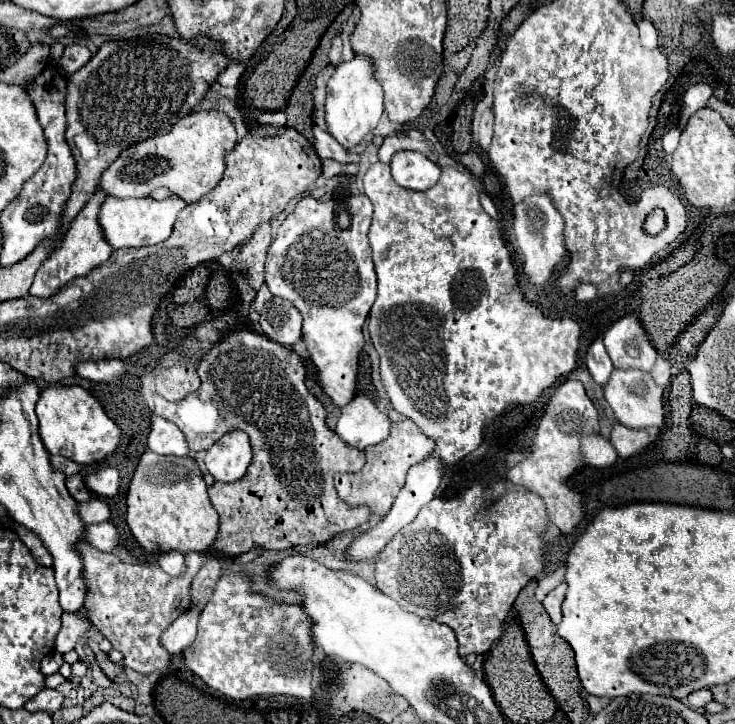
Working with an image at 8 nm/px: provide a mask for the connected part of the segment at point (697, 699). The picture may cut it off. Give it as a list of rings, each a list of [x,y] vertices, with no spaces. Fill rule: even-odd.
[[[697,690],[697,692],[693,692],[691,696],[689,696],[689,704],[693,706],[693,708],[703,708],[707,702],[711,702],[713,698],[711,698],[711,690]]]

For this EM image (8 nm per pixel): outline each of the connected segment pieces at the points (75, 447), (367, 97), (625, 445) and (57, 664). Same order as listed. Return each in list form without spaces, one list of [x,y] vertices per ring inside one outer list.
[[[51,384],[39,392],[37,400],[39,436],[49,454],[61,454],[77,464],[95,464],[105,456],[113,454],[119,444],[119,428],[105,414],[99,400],[83,386]]]
[[[357,54],[353,60],[343,62],[337,66],[335,74],[327,82],[327,130],[335,140],[345,146],[353,148],[363,142],[363,138],[375,130],[381,114],[383,114],[383,88],[377,80],[377,68],[371,56]]]
[[[615,424],[611,432],[611,444],[621,458],[631,458],[645,452],[659,438],[659,428],[647,428],[643,432]]]
[[[51,652],[43,662],[41,662],[41,668],[43,668],[43,672],[45,672],[45,676],[49,676],[49,674],[55,674],[55,672],[59,672],[59,668],[65,664],[65,660],[63,660],[63,656],[59,654],[59,652]]]

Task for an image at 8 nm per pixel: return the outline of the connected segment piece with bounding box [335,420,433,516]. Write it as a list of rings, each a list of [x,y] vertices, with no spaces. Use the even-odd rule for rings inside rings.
[[[411,420],[395,422],[391,426],[391,434],[387,436],[387,440],[365,450],[367,462],[365,462],[363,470],[357,474],[337,474],[335,488],[347,504],[365,504],[375,514],[385,516],[385,512],[389,512],[397,492],[405,484],[407,468],[411,464],[415,464],[417,460],[425,458],[429,452],[433,452],[433,442],[417,428],[417,424],[413,424]]]

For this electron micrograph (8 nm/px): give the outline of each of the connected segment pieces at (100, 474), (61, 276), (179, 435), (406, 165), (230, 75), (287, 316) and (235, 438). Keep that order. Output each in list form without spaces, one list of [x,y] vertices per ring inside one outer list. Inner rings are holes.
[[[111,466],[95,468],[87,476],[87,484],[95,494],[111,498],[119,490],[119,472],[117,472],[117,468],[111,468]]]
[[[97,188],[97,192],[91,196],[91,200],[83,206],[83,210],[71,222],[71,226],[69,226],[69,230],[67,230],[67,234],[65,234],[63,244],[59,246],[59,250],[51,252],[47,256],[47,260],[39,266],[29,294],[39,296],[39,298],[51,298],[53,294],[57,294],[73,278],[85,276],[97,264],[103,264],[105,260],[109,260],[113,248],[109,248],[109,244],[105,240],[105,234],[101,230],[101,224],[99,224],[99,210],[101,210],[101,204],[105,202],[105,198],[107,198],[107,192],[101,190],[101,188]]]
[[[159,416],[153,418],[147,442],[149,442],[147,444],[149,450],[153,450],[157,454],[175,454],[175,456],[189,454],[189,446],[187,446],[183,432],[175,424],[171,424],[169,420],[159,418]]]
[[[399,150],[391,158],[391,174],[403,188],[429,190],[439,182],[441,168],[421,152]]]
[[[231,62],[231,68],[225,70],[221,76],[219,76],[219,84],[221,86],[237,86],[239,80],[243,78],[243,72],[245,72],[245,64],[239,64],[239,62]]]
[[[275,296],[261,310],[259,324],[267,338],[283,346],[291,346],[301,336],[301,320],[303,316],[293,308],[291,302]]]
[[[245,432],[225,434],[223,440],[207,450],[205,466],[217,482],[237,482],[251,464],[251,444]]]

